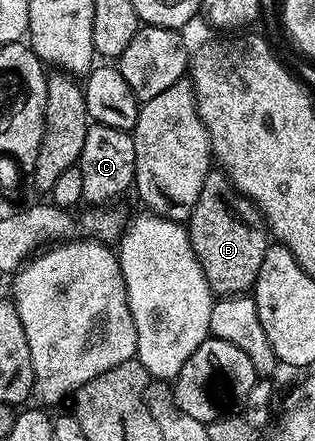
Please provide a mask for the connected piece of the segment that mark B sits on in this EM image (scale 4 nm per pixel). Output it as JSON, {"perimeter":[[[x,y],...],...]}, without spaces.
{"perimeter":[[[211,188],[201,192],[185,229],[212,295],[243,296],[254,287],[269,245],[268,235],[262,229],[254,230],[249,223],[242,222]]]}

